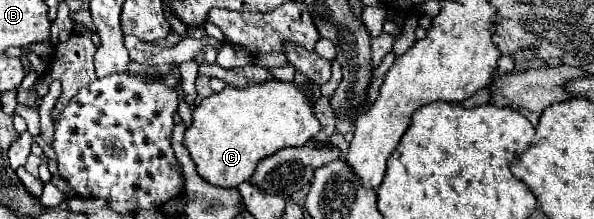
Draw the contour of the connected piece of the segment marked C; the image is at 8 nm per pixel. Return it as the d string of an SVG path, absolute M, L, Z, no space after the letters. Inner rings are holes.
M272 80L246 88L226 86L222 92L204 98L192 110L192 124L186 128L184 146L206 182L220 188L238 188L240 182L252 178L260 160L282 148L306 144L318 130L320 122L304 92L294 82Z

